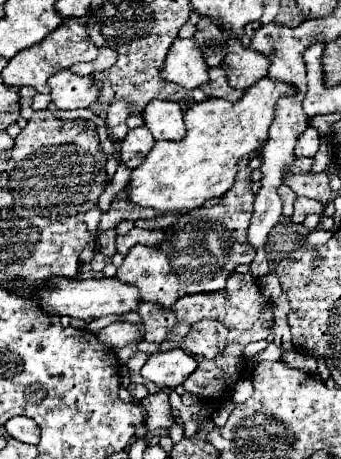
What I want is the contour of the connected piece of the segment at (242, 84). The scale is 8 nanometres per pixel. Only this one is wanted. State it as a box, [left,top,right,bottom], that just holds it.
[222,37,268,89]

